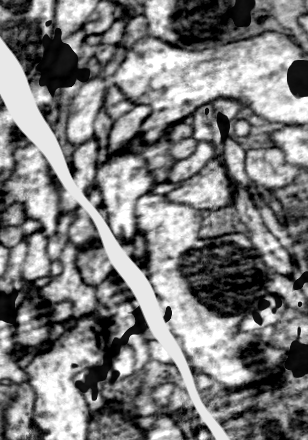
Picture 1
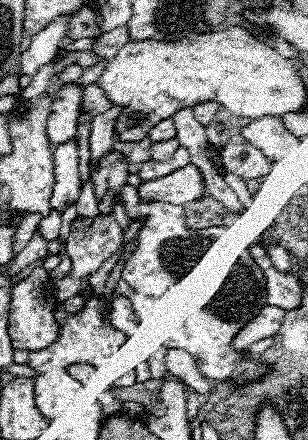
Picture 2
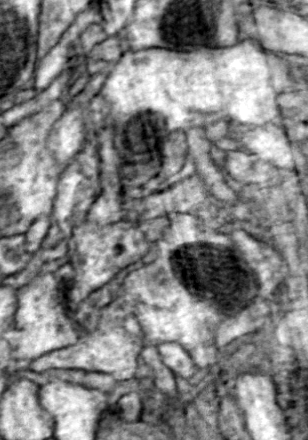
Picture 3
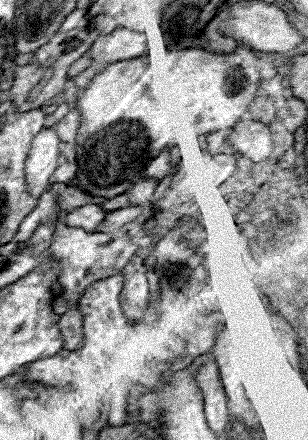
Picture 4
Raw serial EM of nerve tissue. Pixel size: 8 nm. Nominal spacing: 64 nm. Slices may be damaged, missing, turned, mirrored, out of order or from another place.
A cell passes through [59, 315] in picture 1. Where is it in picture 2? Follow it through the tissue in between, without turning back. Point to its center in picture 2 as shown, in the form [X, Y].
[91, 239]

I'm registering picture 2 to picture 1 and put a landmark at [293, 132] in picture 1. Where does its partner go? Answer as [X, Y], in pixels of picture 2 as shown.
[274, 129]

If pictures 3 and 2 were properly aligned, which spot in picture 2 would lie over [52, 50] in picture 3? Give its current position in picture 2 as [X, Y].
[38, 36]

